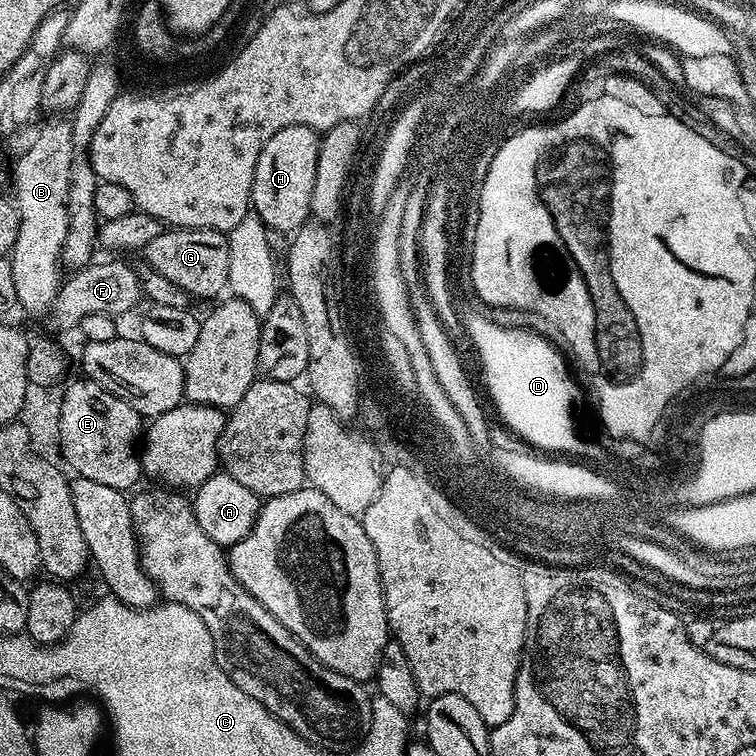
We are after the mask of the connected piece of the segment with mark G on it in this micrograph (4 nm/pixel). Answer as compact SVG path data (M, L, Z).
M173 228L162 230L150 246L146 246L142 253L143 259L158 274L170 278L174 286L182 286L189 297L216 296L220 291L228 288L227 274L230 272L230 250L228 237L218 230L198 230L197 228Z

